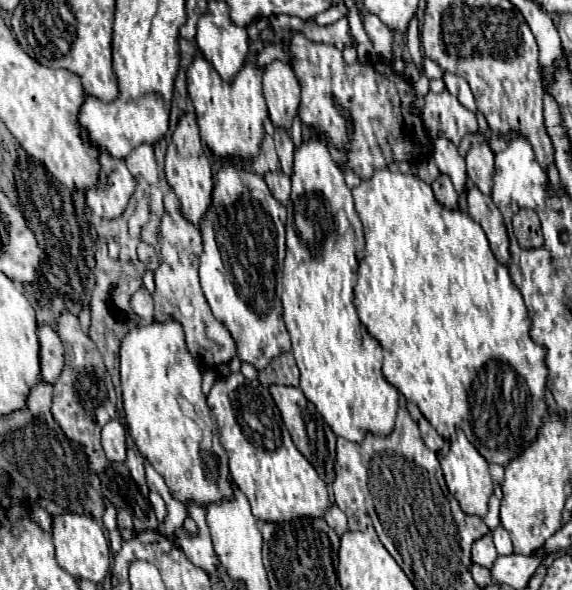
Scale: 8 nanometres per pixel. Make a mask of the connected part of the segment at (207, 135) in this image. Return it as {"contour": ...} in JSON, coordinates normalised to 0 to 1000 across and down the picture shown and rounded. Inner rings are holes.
{"contour":[[[344,90],[330,120],[327,120],[327,151],[330,171],[344,195],[344,208],[351,219],[351,236],[369,253],[376,266],[421,266],[439,273],[453,259],[453,246],[460,239],[463,219],[460,205],[467,202],[467,178],[456,154],[456,117],[442,114],[442,103],[432,103],[407,141],[393,141],[372,110],[358,103],[355,93]]]}

